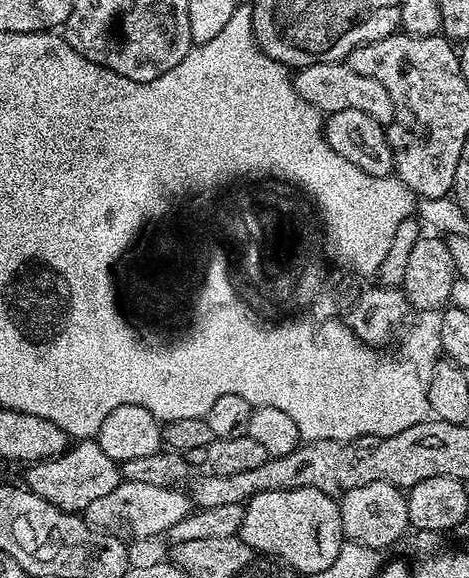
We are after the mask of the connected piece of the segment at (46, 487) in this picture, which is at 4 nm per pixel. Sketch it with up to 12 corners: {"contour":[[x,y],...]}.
{"contour":[[96,441],[26,469],[27,490],[83,513],[121,482]]}

